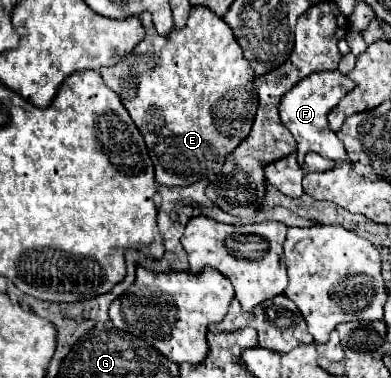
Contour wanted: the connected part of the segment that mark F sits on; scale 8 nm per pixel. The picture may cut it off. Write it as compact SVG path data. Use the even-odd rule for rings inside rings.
M332 70L332 72L318 72L318 74L306 76L304 80L300 80L292 90L288 90L282 96L282 100L280 100L280 118L298 142L298 150L296 150L298 164L302 164L302 160L308 152L316 152L316 154L320 154L324 158L330 158L330 160L350 160L348 154L346 154L344 144L330 130L326 116L354 88L356 88L356 84L348 76L340 74L338 70Z

